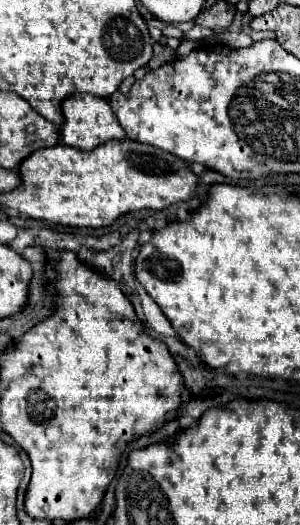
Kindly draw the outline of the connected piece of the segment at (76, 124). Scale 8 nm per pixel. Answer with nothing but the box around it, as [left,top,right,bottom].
[60,93,124,151]

